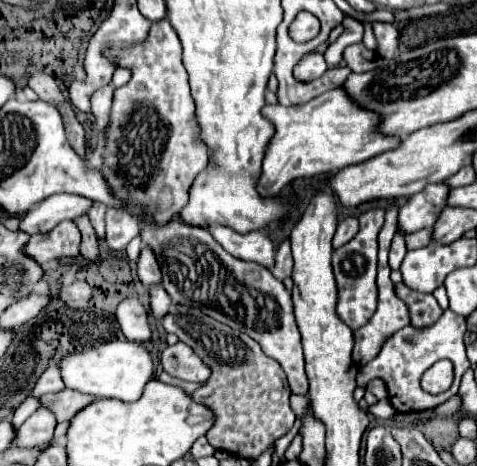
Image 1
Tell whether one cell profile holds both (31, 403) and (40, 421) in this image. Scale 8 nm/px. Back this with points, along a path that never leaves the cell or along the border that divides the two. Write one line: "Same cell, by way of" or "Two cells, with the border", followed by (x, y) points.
Two cells, with the border (15, 430), (19, 428), (19, 426), (22, 426), (23, 422), (27, 418), (29, 418), (31, 414), (34, 414), (40, 407)

